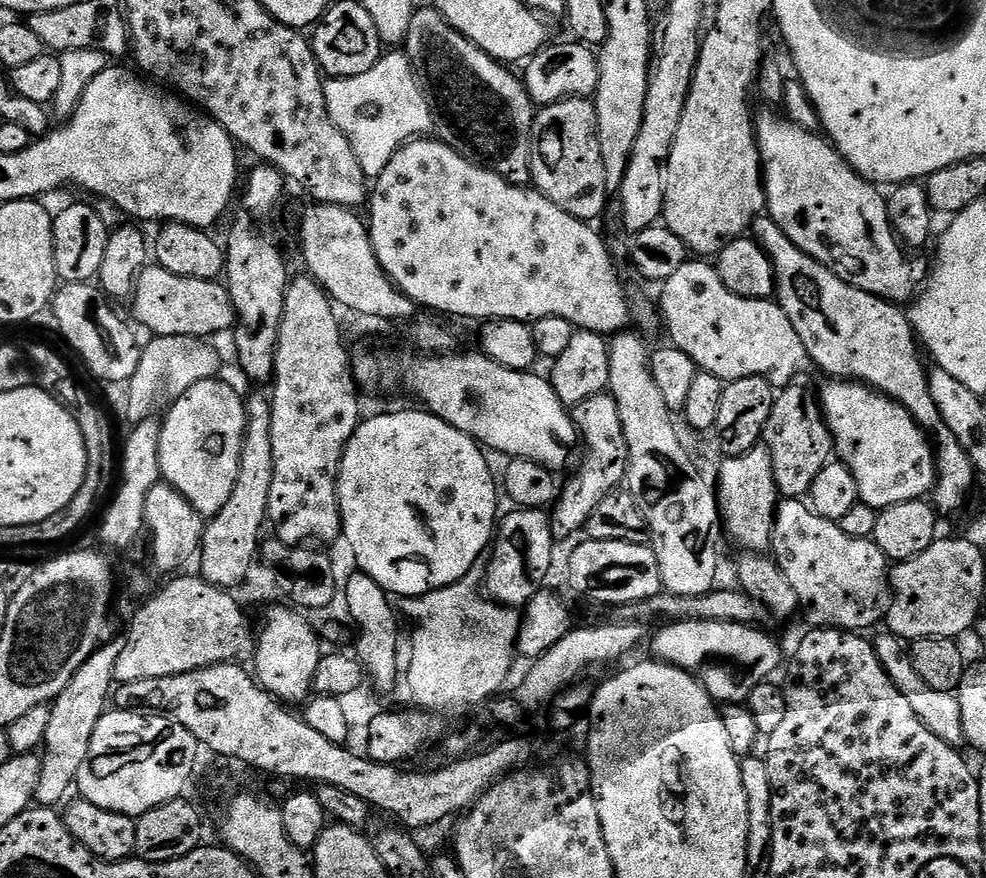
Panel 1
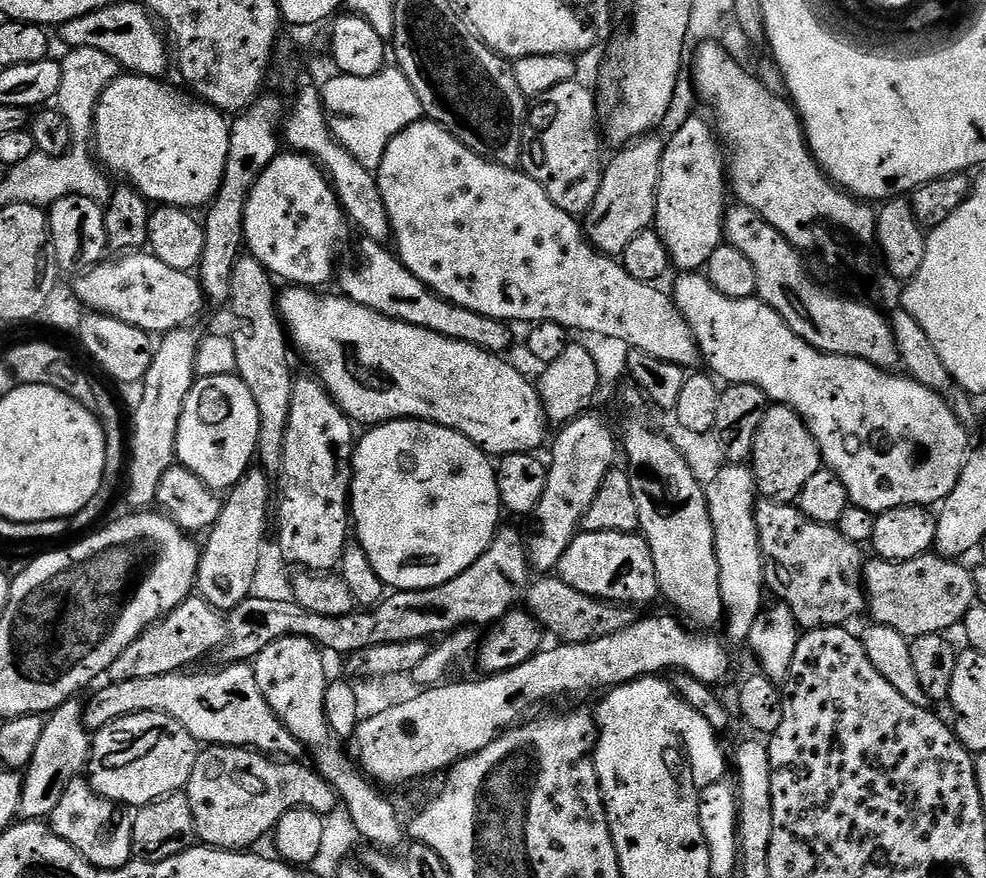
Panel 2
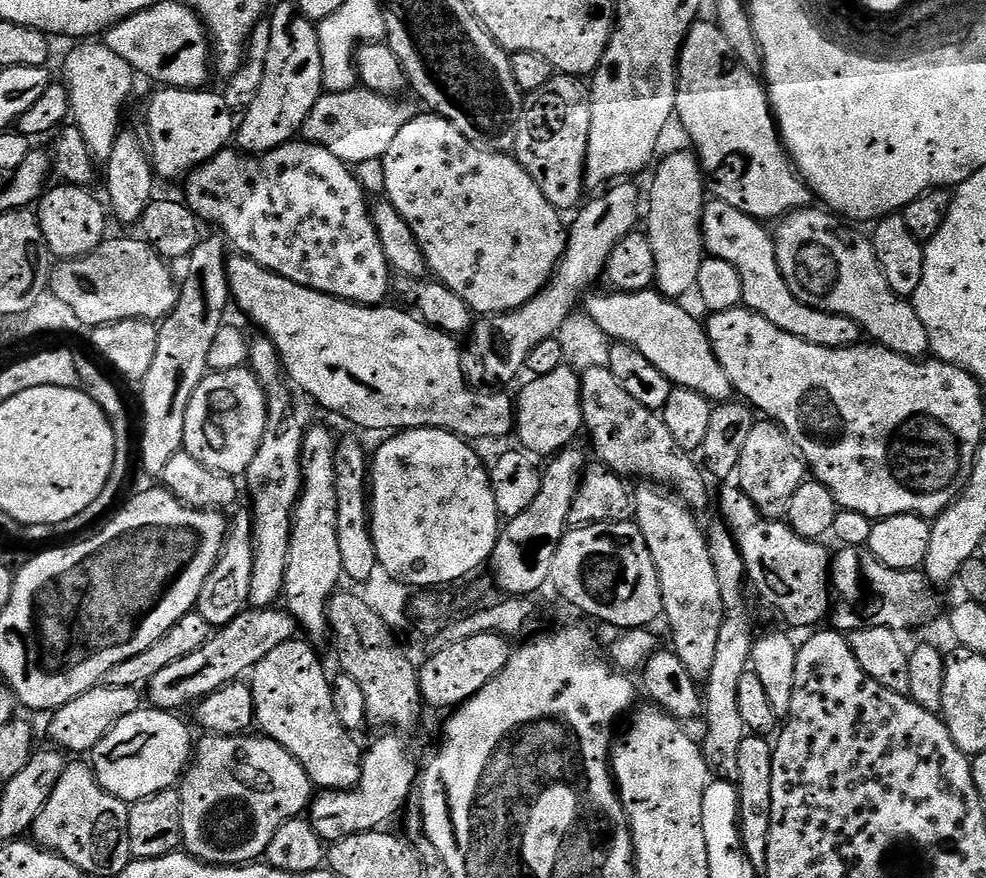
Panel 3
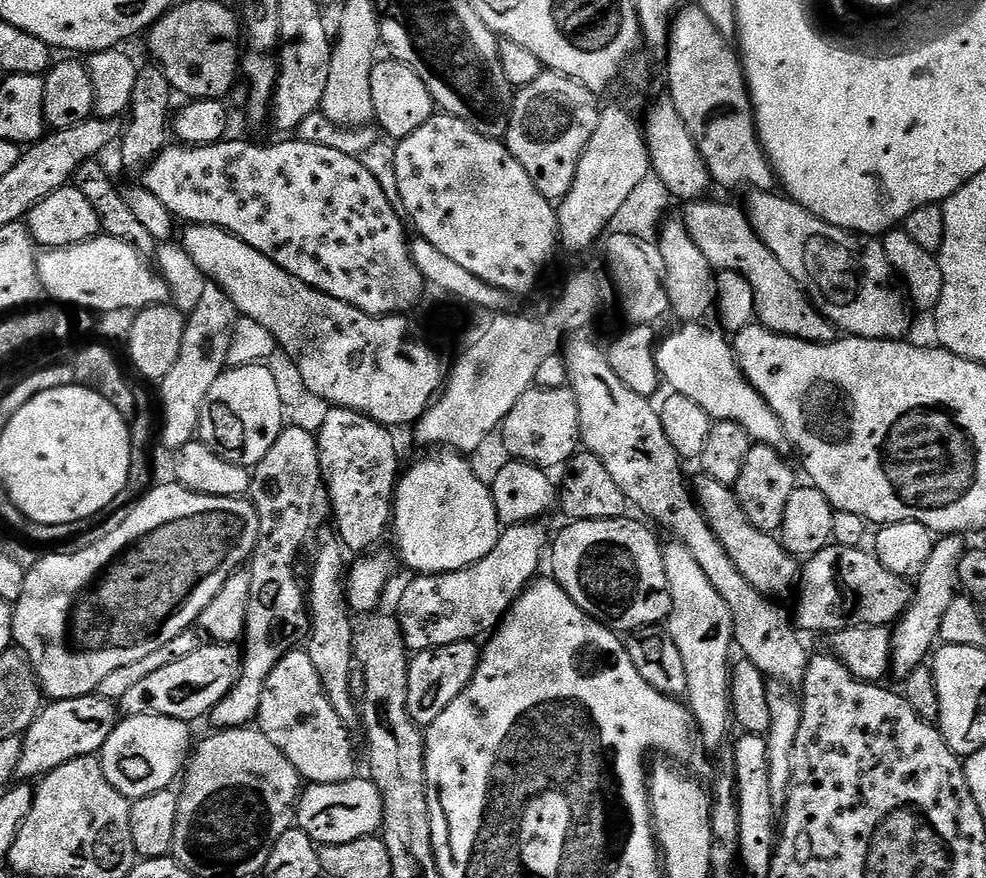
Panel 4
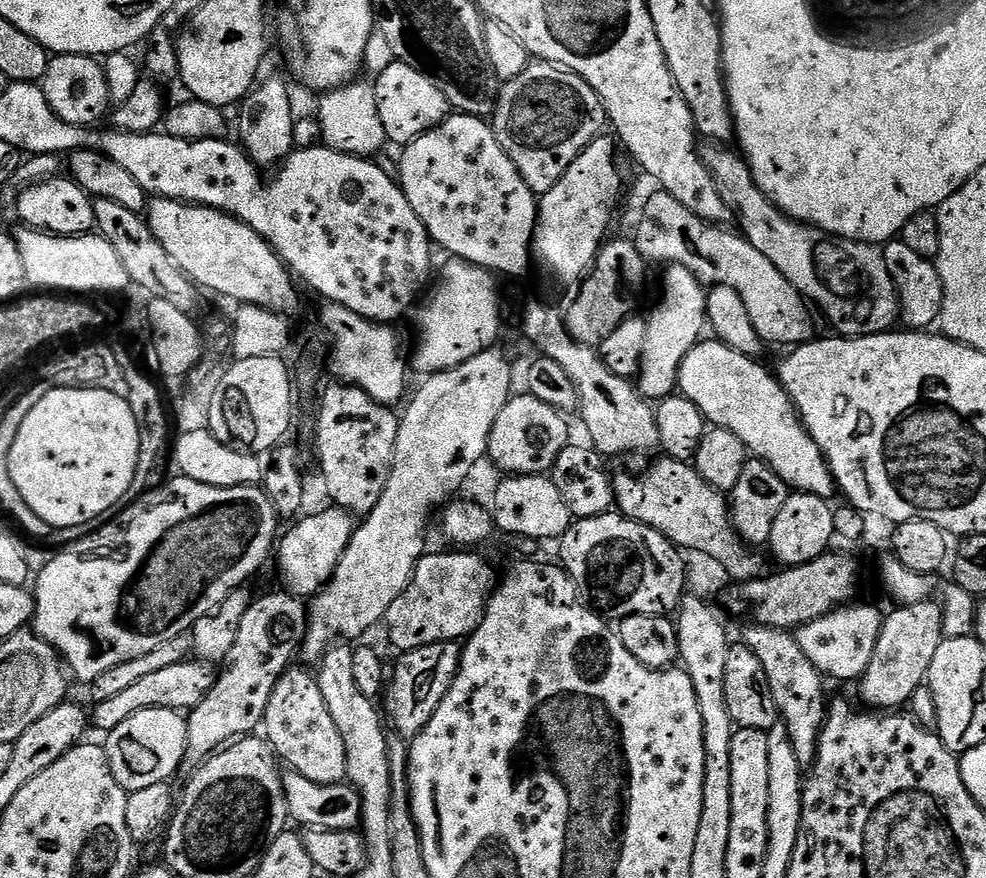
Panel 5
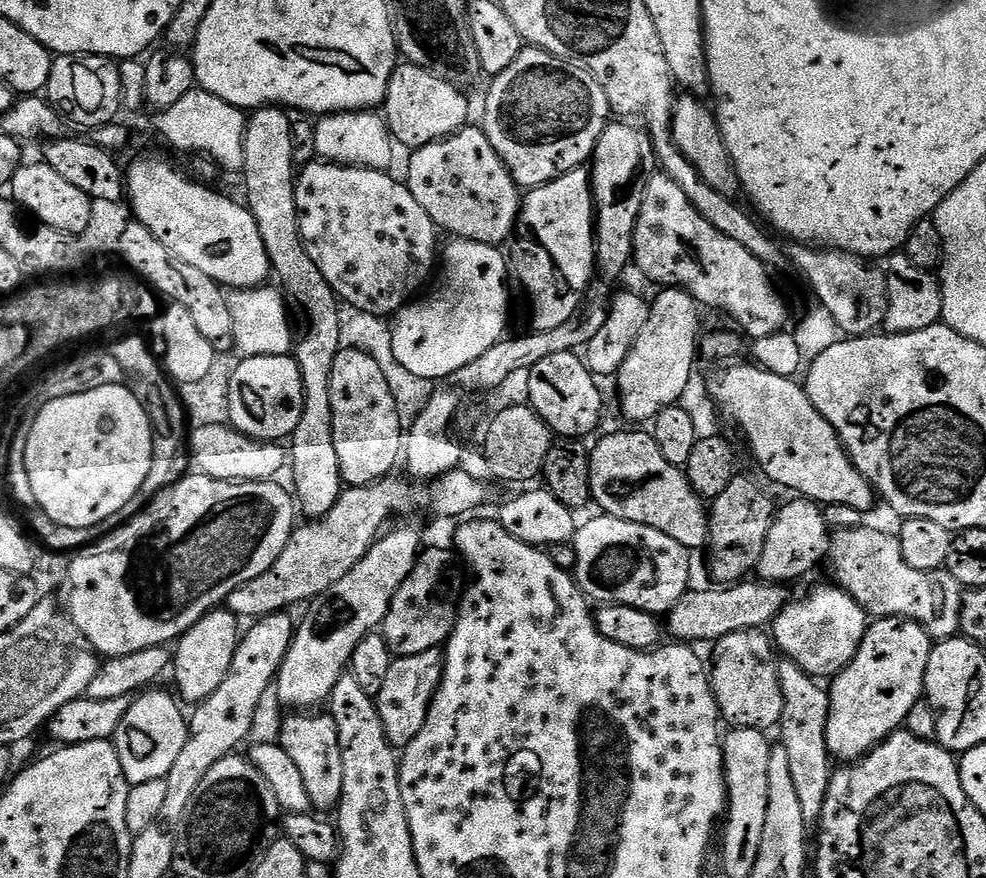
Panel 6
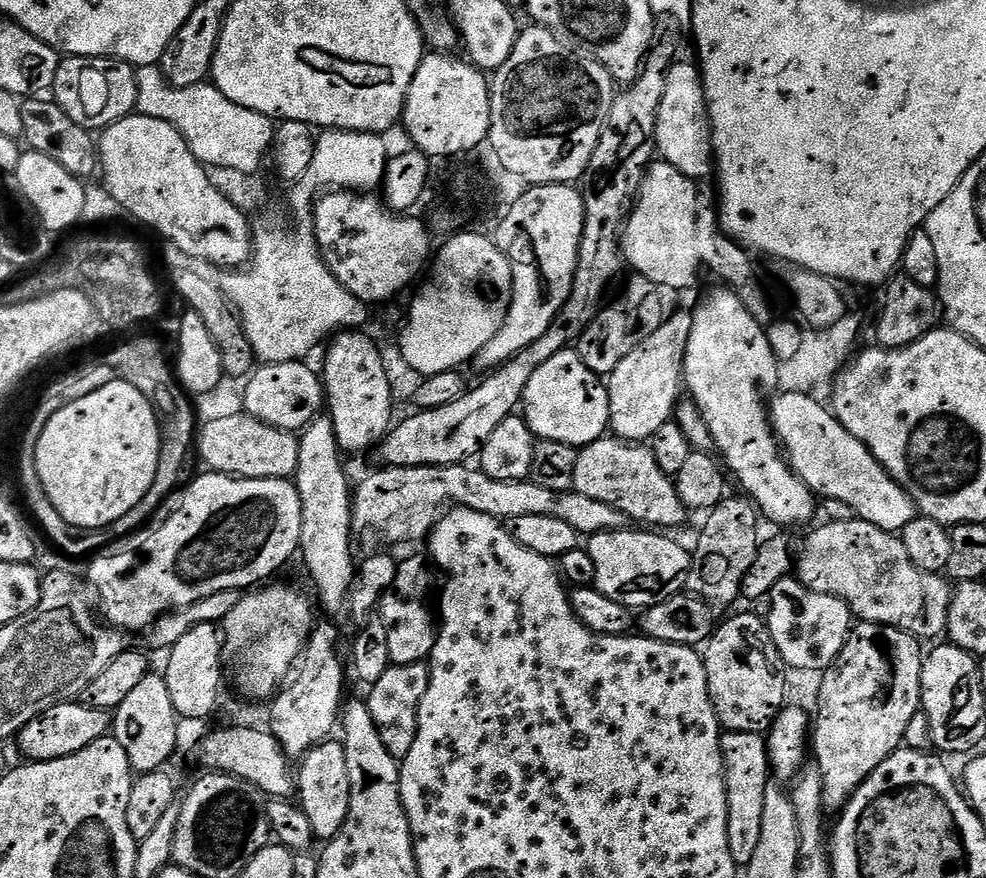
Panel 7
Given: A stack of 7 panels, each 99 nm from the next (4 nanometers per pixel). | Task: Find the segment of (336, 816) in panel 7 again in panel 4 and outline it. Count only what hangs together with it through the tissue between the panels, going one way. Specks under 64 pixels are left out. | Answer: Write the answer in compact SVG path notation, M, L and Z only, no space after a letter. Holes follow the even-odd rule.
M306 650L288 652L266 678L262 702L255 723L260 732L286 754L290 766L298 770L301 781L308 784L337 784L353 779L356 772L356 752L352 749L349 725L338 718L338 710L330 706L322 678L310 662Z

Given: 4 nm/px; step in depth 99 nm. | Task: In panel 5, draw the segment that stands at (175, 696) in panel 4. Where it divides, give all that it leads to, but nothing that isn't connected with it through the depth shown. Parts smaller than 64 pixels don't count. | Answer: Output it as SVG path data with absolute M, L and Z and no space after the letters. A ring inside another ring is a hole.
M189 658L180 664L166 666L163 670L143 677L138 682L133 682L127 690L122 690L115 698L110 698L107 702L96 704L90 712L90 720L101 734L113 732L126 718L138 714L142 710L151 708L169 708L175 712L183 713L191 710L210 694L210 690L216 685L218 672L213 665L205 664L203 660Z

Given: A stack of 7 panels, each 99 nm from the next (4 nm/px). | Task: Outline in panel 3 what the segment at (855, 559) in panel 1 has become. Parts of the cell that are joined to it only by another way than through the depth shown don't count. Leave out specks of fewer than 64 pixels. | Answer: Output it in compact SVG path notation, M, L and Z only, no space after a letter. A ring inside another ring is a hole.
M735 483L728 484L721 490L720 512L742 554L747 583L756 587L757 594L770 607L784 612L785 618L796 628L812 630L823 625L820 623L829 619L830 609L834 604L834 592L830 587L830 552L828 556L827 550L822 546L824 544L796 533L791 524L784 520L766 518Z

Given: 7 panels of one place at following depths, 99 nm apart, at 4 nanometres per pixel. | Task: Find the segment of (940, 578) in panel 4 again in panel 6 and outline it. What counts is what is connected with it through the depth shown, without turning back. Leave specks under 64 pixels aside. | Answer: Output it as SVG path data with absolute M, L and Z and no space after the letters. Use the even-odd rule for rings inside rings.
M885 616L876 618L871 621L866 630L866 634L862 638L862 646L858 646L858 654L854 654L854 658L845 668L843 668L836 676L831 677L830 684L832 688L827 689L828 693L828 721L826 722L826 746L828 753L832 755L833 761L836 762L855 762L867 756L869 752L877 748L888 736L893 736L895 732L904 728L906 718L910 714L910 710L924 696L924 679L926 678L926 666L930 662L930 654L934 647L934 641L929 636L928 631L918 622L913 620L903 620L897 616Z

